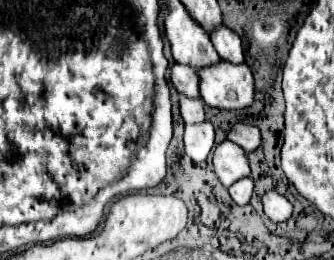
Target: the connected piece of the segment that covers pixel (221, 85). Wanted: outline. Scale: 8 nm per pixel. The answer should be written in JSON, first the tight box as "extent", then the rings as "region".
{"extent":[200,62,254,110],"region":[[[220,62],[200,70],[200,94],[218,110],[242,110],[254,102],[254,78],[246,64]]]}

